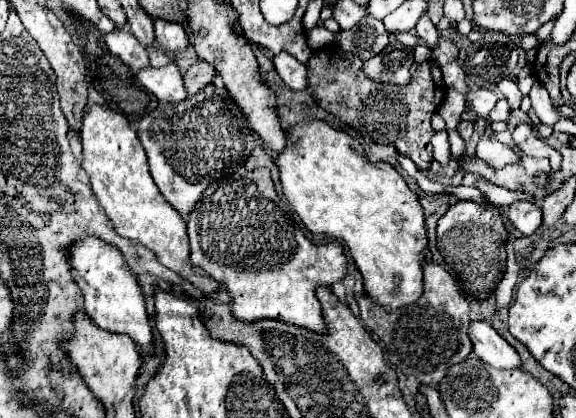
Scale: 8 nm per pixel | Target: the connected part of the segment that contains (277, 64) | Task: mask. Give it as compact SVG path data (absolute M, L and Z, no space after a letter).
M278 54L274 56L274 68L278 72L278 76L284 80L284 84L292 90L304 90L308 86L306 80L306 64L300 64L296 58L292 58L290 54Z

